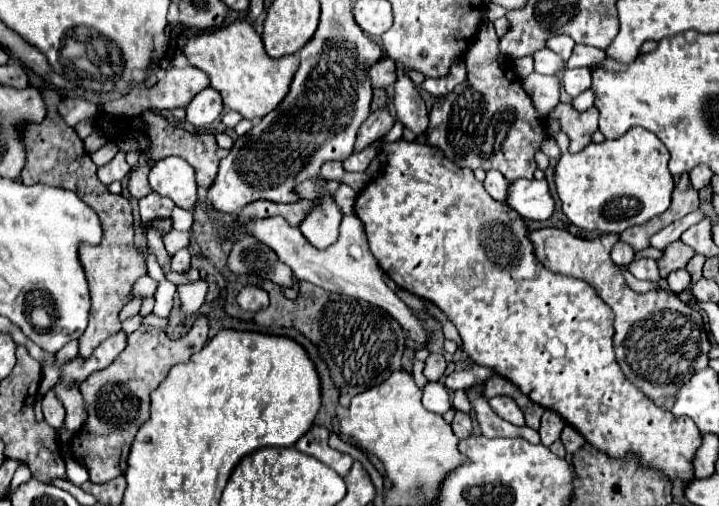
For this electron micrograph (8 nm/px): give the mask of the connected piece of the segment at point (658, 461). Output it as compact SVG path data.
M397 140L397 142L383 142L379 152L383 152L387 156L387 162L383 164L383 168L377 172L375 178L371 178L365 188L357 194L357 202L355 202L355 214L357 218L363 222L365 226L365 234L369 240L369 248L373 252L373 256L377 258L379 266L383 268L383 272L399 286L405 288L407 292L433 302L441 312L445 312L445 316L455 324L457 332L461 334L463 340L463 350L469 356L469 360L473 364L491 368L495 374L511 380L521 392L525 392L535 404L557 412L569 426L573 426L577 432L583 434L583 438L599 452L607 454L609 458L639 458L643 468L651 468L655 472L661 472L663 476L667 476L669 480L683 480L685 484L693 482L695 478L695 470L693 470L693 458L703 442L703 436L699 432L699 428L695 428L695 422L691 418L685 416L673 416L671 412L663 412L659 406L655 406L645 394L641 394L641 390L637 390L637 386L633 386L625 374L621 372L621 368L615 362L615 354L613 354L613 310L597 296L597 292L579 278L573 276L563 276L563 274L549 274L545 270L545 266L541 266L541 262L537 262L535 256L535 248L529 240L529 228L525 224L525 220L521 220L521 216L511 210L507 204L497 202L489 196L489 192L483 188L481 182L475 180L473 172L469 168L461 168L455 162L451 162L449 158L445 158L445 154L427 144L427 142L407 142L407 140Z

